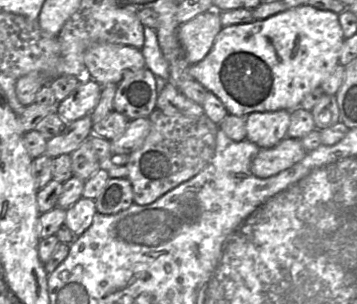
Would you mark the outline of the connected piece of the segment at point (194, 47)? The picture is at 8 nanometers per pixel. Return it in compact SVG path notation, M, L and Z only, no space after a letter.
M216 10L201 13L178 27L178 39L190 65L204 59L221 28L219 12Z

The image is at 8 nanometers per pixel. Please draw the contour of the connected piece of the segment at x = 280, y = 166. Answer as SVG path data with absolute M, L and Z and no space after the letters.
M285 137L271 148L260 148L251 165L252 173L259 178L276 175L301 161L307 152L300 139Z

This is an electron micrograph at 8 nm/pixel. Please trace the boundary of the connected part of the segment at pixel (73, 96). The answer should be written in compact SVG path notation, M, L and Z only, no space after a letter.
M88 77L81 78L79 85L58 103L57 114L67 123L91 114L99 102L102 87Z

